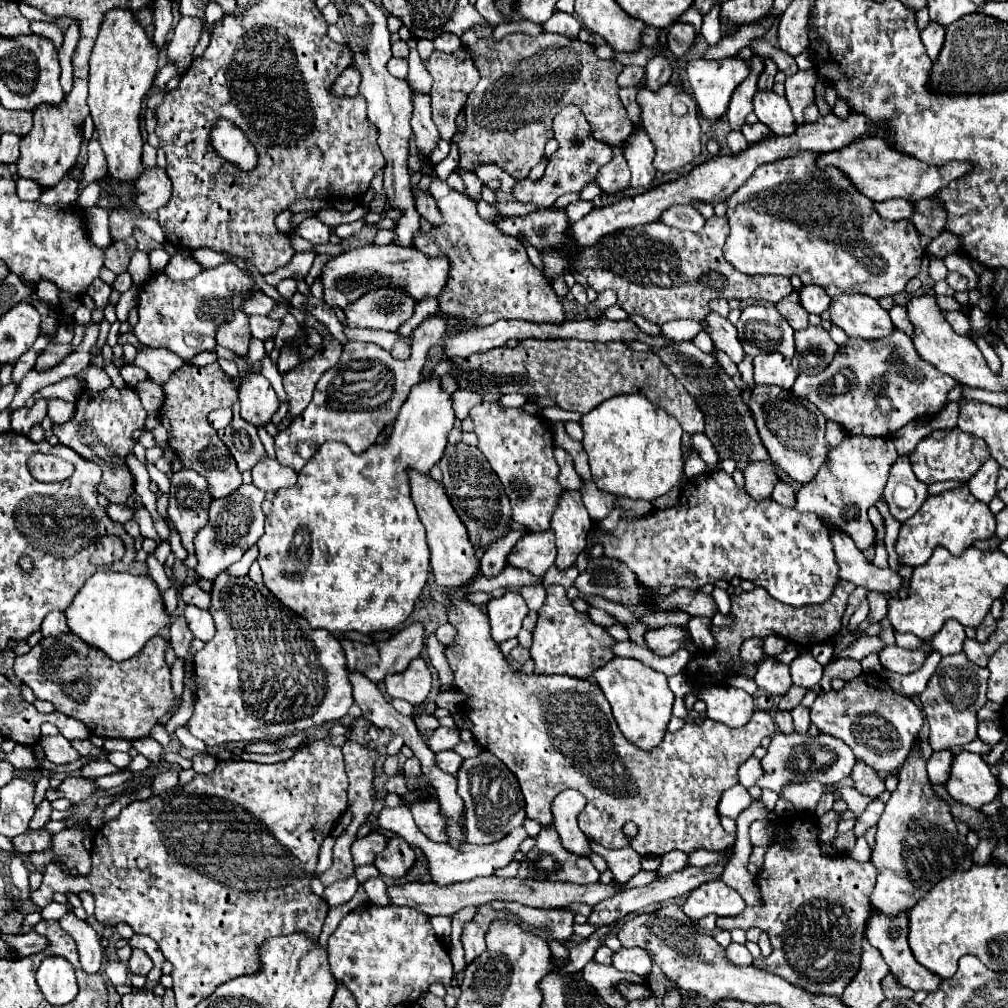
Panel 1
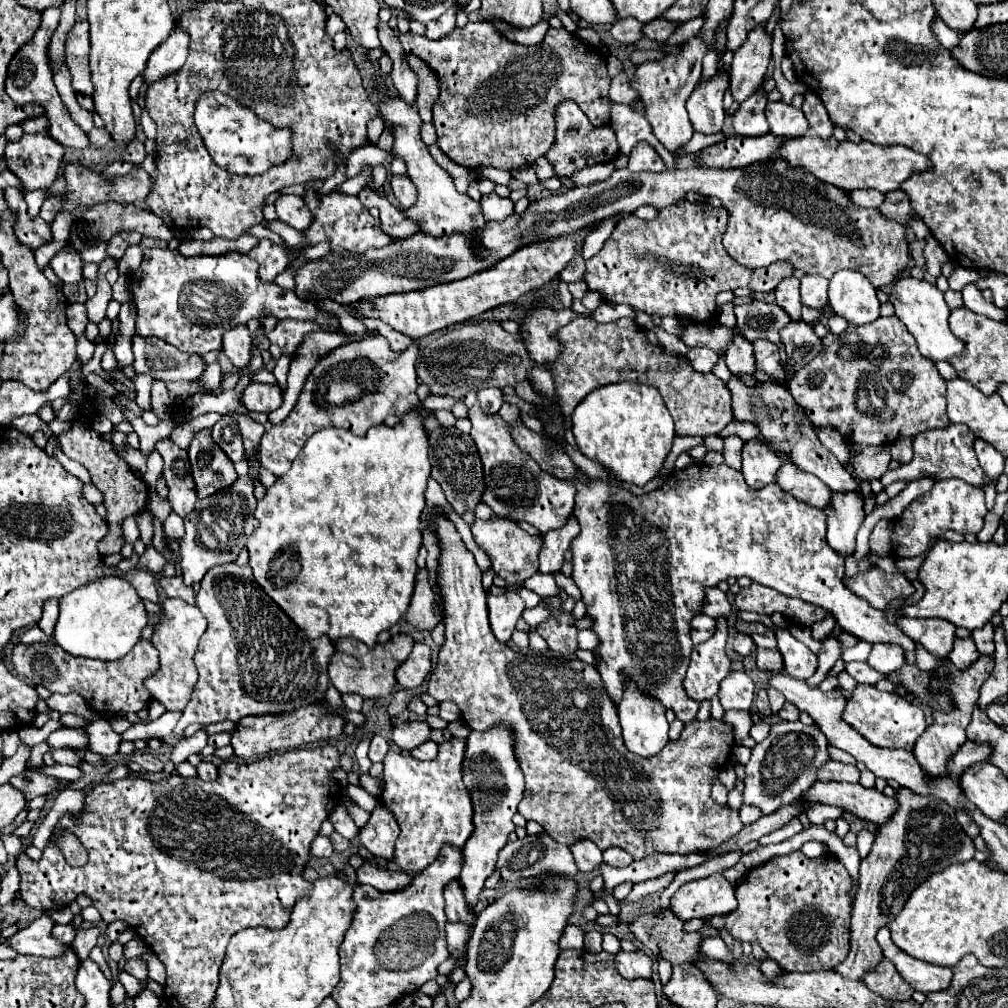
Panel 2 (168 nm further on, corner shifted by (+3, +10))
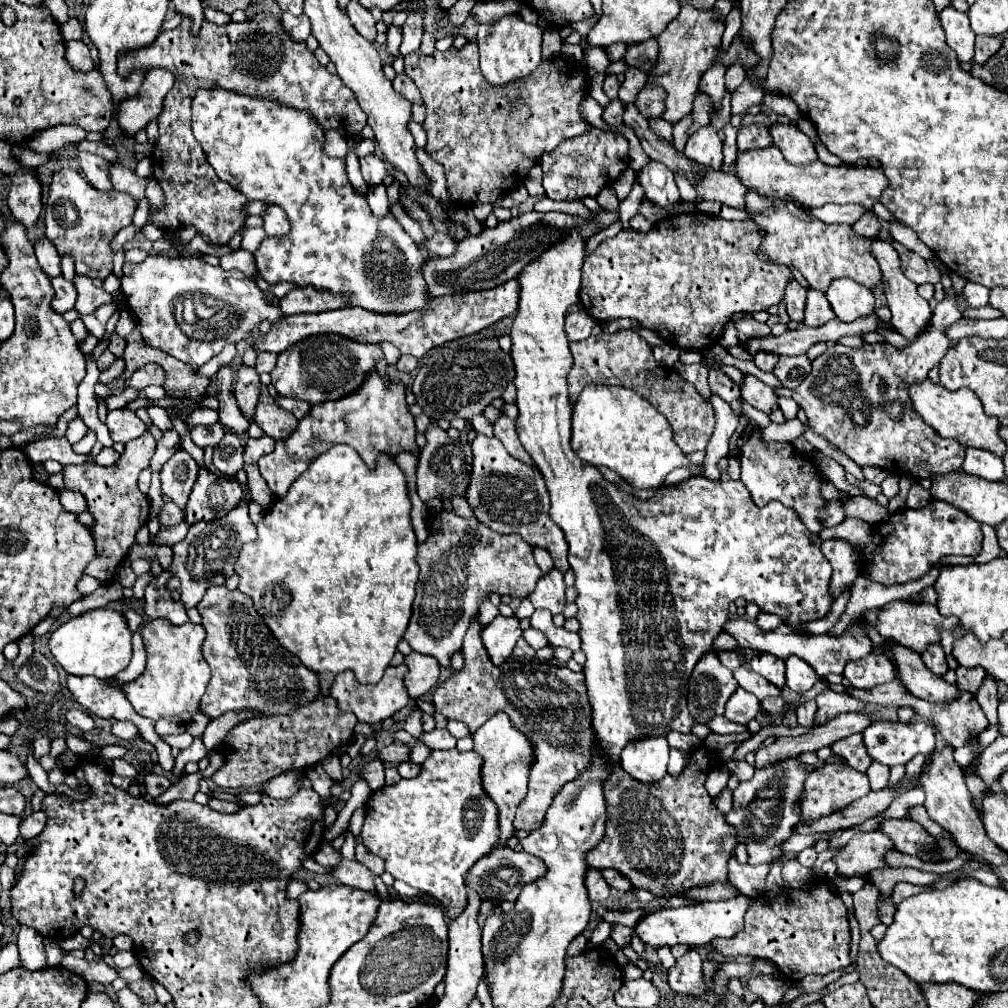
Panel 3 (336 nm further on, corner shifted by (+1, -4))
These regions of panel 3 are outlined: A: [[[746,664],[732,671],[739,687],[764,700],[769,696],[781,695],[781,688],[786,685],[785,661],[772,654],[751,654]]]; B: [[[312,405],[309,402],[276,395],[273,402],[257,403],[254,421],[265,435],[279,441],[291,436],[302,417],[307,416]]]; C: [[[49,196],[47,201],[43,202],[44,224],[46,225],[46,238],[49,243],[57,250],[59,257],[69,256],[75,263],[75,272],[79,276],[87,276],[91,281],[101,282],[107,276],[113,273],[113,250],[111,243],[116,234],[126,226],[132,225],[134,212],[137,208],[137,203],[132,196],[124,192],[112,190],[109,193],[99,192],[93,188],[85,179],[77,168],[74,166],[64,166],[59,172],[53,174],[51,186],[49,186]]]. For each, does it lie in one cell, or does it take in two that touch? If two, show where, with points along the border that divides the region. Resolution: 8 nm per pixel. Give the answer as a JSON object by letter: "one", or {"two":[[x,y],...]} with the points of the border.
{"A":{"two":[[746,663],[751,670],[762,675],[779,689]]},"B":{"two":[[273,402],[290,411],[299,420]]},"C":"one"}

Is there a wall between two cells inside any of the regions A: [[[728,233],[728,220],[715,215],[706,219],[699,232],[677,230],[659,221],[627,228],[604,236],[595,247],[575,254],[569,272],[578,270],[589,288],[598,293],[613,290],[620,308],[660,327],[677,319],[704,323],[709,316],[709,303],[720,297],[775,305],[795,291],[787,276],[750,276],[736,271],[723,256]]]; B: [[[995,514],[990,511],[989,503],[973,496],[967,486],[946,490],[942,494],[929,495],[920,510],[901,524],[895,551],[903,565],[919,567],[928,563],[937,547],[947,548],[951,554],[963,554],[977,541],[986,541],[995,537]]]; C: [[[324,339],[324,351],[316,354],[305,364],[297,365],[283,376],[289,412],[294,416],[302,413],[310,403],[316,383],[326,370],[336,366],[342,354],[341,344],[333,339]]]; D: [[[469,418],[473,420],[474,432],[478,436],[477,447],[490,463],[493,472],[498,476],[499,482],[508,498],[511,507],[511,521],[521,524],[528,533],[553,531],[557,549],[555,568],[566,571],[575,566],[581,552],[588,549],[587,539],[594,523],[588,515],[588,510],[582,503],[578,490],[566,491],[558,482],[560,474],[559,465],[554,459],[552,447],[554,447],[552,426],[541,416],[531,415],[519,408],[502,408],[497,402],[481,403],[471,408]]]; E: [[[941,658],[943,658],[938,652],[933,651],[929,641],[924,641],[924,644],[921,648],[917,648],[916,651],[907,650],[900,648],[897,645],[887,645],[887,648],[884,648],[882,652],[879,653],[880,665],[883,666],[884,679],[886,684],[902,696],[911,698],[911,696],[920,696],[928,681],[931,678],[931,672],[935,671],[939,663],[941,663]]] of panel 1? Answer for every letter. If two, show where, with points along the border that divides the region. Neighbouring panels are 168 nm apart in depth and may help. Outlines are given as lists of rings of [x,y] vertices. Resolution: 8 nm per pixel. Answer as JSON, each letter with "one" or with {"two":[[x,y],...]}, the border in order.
{"A":"one","B":"one","C":"one","D":{"two":[[565,490],[552,514],[550,520],[551,528]]},"E":{"two":[[932,650],[923,661],[922,666],[909,674],[886,672]]}}

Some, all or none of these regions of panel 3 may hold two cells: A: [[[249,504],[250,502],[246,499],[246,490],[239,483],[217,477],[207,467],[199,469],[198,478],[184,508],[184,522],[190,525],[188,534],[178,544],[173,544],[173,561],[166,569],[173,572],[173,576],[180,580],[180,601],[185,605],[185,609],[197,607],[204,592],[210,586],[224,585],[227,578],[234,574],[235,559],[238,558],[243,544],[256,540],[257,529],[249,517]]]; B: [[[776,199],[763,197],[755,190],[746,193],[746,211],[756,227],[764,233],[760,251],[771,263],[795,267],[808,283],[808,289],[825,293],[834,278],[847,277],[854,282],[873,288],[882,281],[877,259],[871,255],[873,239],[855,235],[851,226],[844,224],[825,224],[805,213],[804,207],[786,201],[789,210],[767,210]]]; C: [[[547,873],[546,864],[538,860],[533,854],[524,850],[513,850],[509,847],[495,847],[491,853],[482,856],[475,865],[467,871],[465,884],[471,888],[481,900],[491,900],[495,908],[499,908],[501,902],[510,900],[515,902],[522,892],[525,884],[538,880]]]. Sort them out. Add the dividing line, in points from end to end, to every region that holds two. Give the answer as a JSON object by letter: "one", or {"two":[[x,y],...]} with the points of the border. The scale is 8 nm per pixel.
{"A":{"two":[[245,495],[234,508],[217,519],[211,521],[201,520],[190,525]]},"B":"one","C":"one"}

